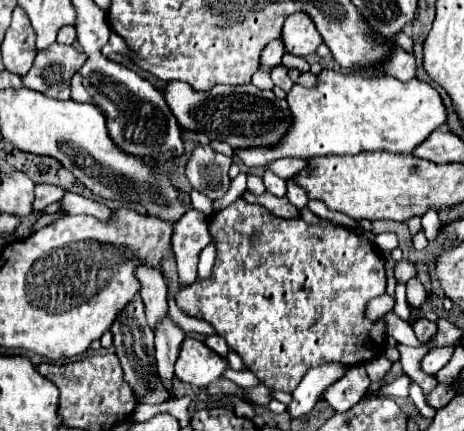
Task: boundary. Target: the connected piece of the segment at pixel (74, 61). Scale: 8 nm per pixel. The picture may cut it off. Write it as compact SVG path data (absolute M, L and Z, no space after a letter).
M55 41L47 49L37 51L33 67L23 77L23 85L33 91L39 91L47 97L53 97L53 99L69 99L69 81L75 75L75 71L83 65L83 61L85 61L83 53L77 51L73 45L63 45L63 43Z

